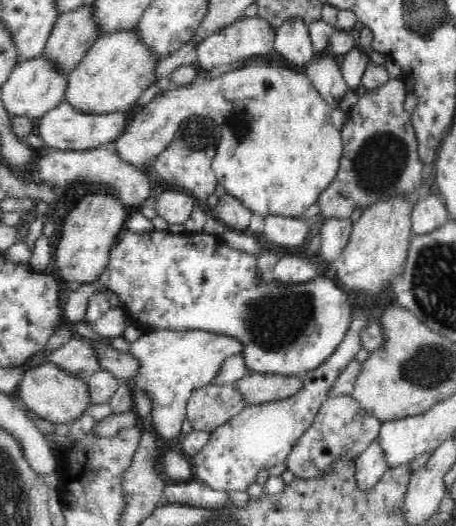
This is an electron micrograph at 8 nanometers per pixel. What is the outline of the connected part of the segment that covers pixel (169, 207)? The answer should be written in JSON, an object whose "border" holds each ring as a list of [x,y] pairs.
{"border":[[[166,190],[160,197],[154,198],[152,203],[156,213],[169,225],[184,224],[194,207],[195,198],[181,190]]]}

